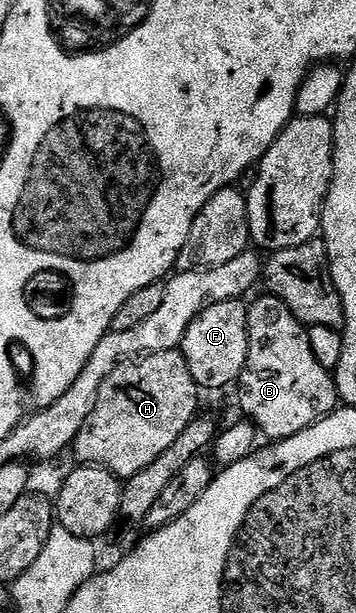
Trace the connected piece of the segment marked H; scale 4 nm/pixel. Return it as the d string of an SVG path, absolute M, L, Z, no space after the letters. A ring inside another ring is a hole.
M179 349L137 356L122 362L106 376L102 388L98 392L98 400L86 420L82 424L82 432L78 432L74 443L76 462L86 466L101 466L121 480L133 478L146 464L154 464L166 448L186 432L190 423L198 417L196 410L200 406L202 391L194 376L190 376L190 364L186 364L183 353Z

